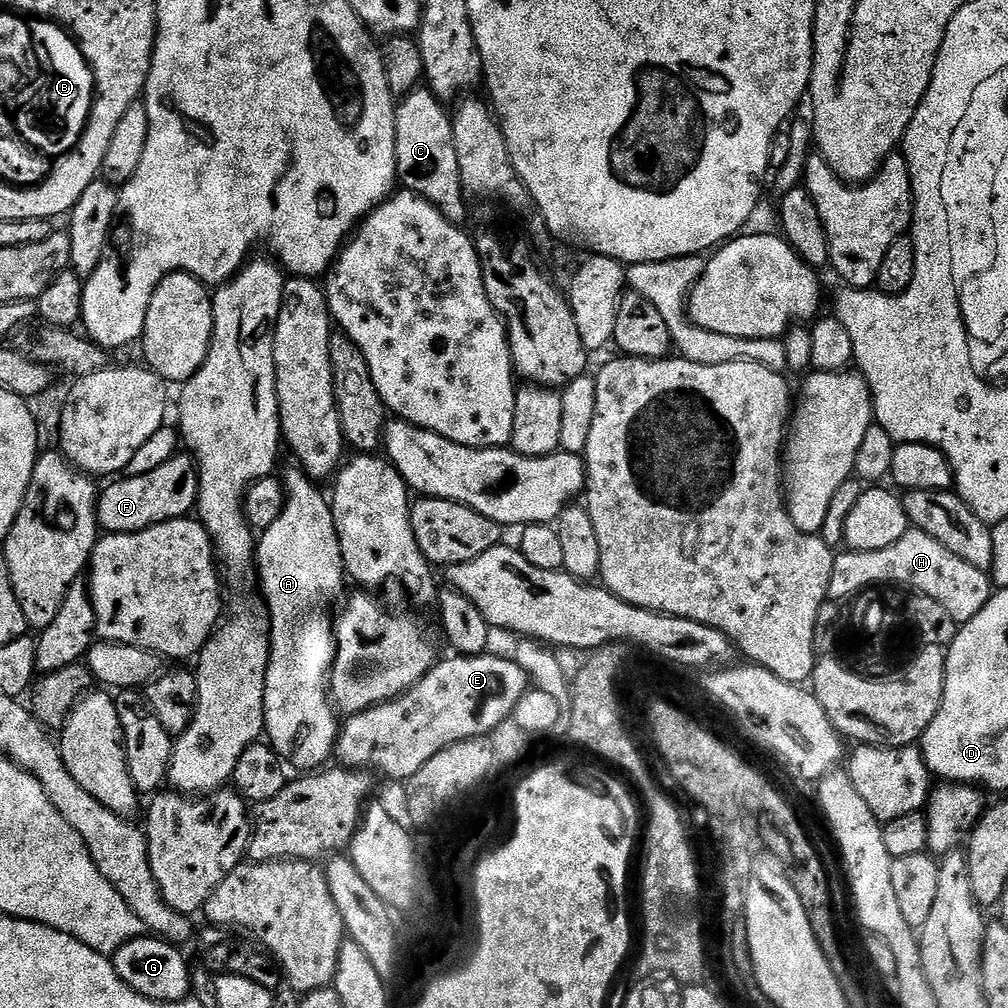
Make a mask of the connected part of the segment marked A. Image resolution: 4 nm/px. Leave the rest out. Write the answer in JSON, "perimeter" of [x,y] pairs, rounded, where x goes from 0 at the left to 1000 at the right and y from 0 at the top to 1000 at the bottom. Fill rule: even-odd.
{"perimeter":[[[294,462],[280,472],[280,479],[286,491],[282,505],[264,527],[257,529],[252,553],[257,578],[262,578],[268,616],[266,661],[262,666],[262,725],[265,737],[283,759],[302,762],[298,764],[317,764],[326,757],[325,753],[330,753],[335,729],[335,706],[327,693],[325,662],[331,659],[329,598],[343,580],[343,568],[326,493],[322,489],[320,492],[310,473]]]}

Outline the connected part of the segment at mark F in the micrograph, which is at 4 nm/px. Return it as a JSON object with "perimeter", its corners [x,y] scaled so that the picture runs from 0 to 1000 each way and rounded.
{"perimeter":[[[187,450],[171,452],[169,458],[161,458],[161,462],[157,462],[157,466],[149,466],[149,470],[124,471],[108,480],[111,481],[104,488],[102,485],[95,497],[95,519],[107,530],[140,528],[151,520],[186,513],[194,503],[196,470],[194,458]]]}

